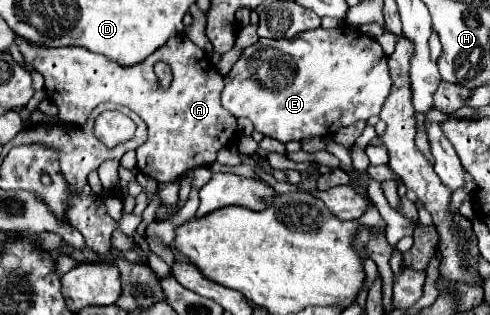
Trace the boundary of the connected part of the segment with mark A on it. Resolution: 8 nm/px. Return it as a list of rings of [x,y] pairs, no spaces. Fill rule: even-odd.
[[[184,34],[172,36],[162,48],[142,64],[120,68],[116,62],[86,48],[38,48],[16,38],[24,60],[46,80],[44,92],[58,108],[58,120],[84,124],[86,116],[100,102],[114,102],[136,112],[148,126],[148,140],[136,148],[138,170],[158,182],[174,182],[198,166],[212,166],[220,148],[236,140],[238,118],[220,104],[224,78],[216,68],[202,68],[206,54]],[[38,58],[38,64],[34,60]],[[166,62],[172,68],[170,88],[162,88],[154,74],[154,64]]]

